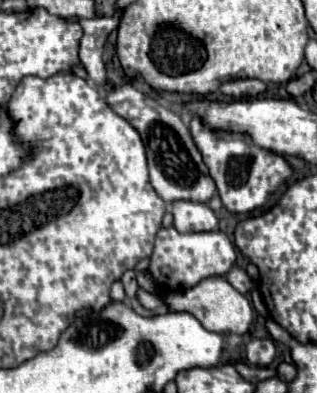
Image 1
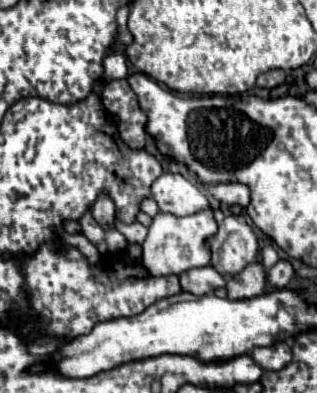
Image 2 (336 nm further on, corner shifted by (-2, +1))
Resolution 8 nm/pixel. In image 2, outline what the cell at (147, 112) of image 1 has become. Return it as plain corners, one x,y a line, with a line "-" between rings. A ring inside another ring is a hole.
212,184
208,186
208,192
228,206
242,206
246,208
250,202
250,190
244,184

